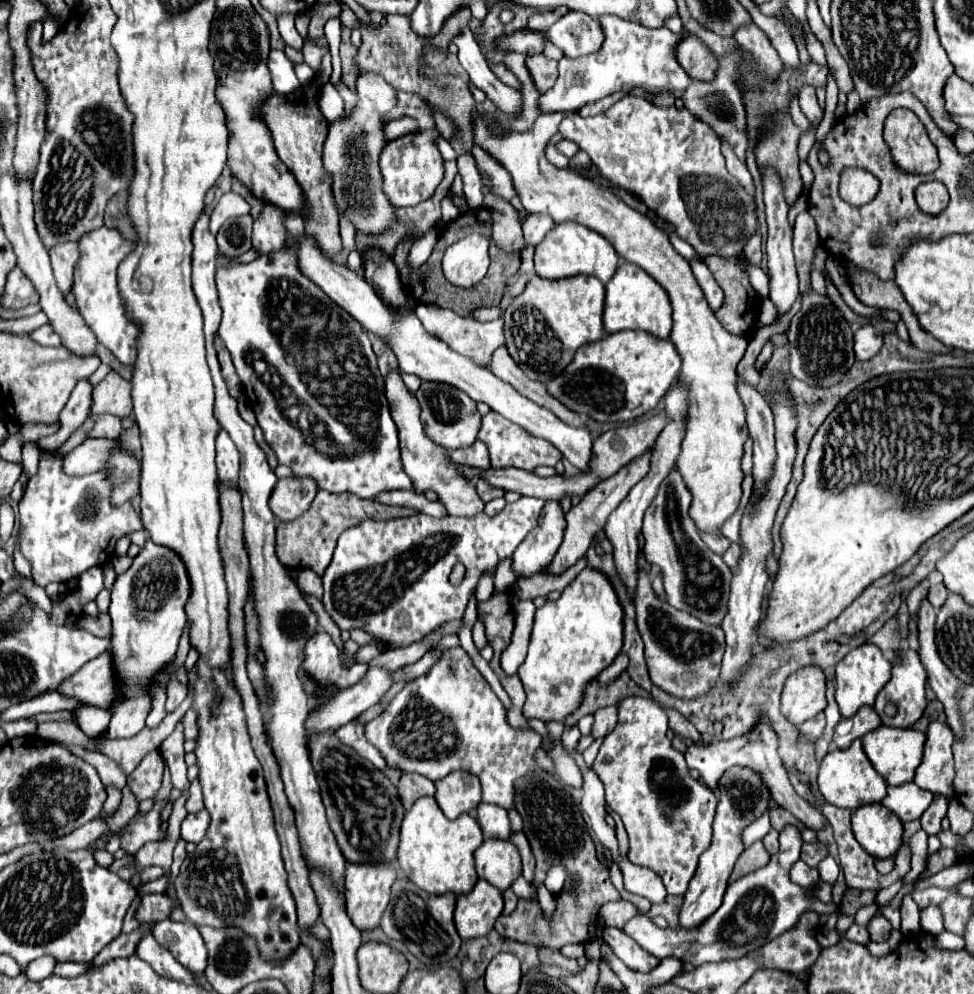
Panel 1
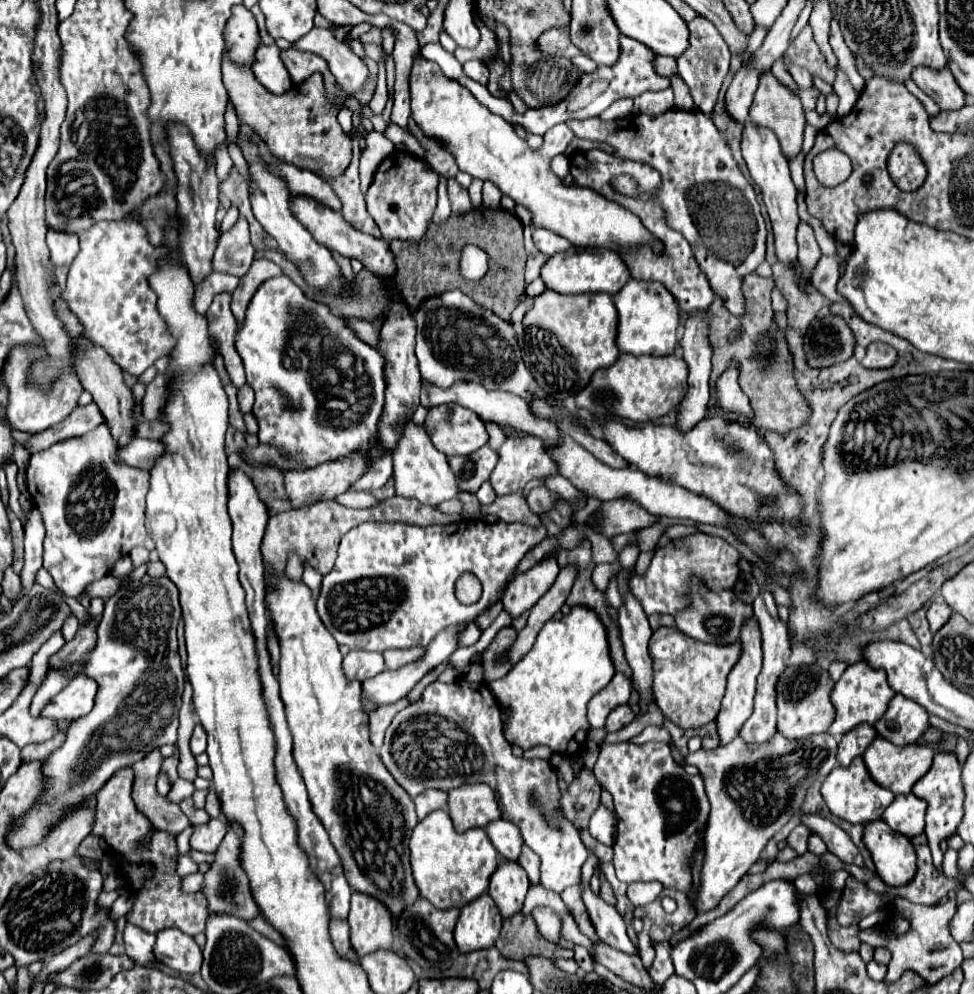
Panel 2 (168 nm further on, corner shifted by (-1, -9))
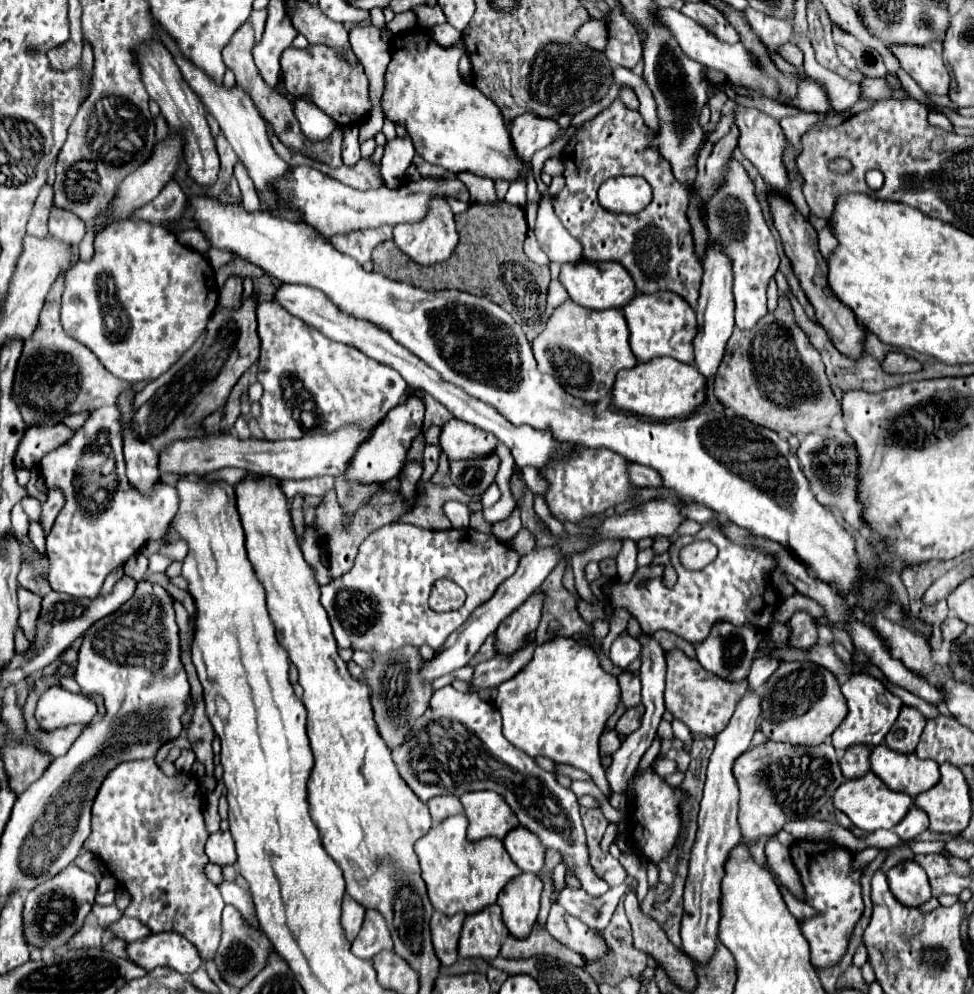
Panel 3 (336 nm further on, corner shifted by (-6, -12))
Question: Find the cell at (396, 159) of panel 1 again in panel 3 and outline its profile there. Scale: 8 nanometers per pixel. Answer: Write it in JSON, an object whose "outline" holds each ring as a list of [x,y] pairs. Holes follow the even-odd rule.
{"outline":[[[434,198],[430,204],[428,216],[422,222],[394,226],[394,242],[404,254],[408,254],[412,260],[416,260],[422,266],[432,266],[432,264],[448,260],[452,256],[452,252],[456,250],[456,244],[458,244],[454,214],[452,214],[448,202],[442,198]]]}

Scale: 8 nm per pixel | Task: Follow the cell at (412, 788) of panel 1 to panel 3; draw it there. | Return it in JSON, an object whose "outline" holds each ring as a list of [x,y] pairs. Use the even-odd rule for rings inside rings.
{"outline":[[[436,796],[428,802],[428,808],[430,808],[430,814],[432,814],[432,820],[438,824],[442,820],[446,820],[448,816],[456,816],[456,814],[462,814],[464,808],[460,804],[460,800],[456,796]]]}

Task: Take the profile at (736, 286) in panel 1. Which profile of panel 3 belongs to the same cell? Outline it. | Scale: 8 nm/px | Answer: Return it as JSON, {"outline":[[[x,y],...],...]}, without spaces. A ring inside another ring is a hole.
{"outline":[[[784,296],[778,300],[778,308],[756,324],[756,330],[734,330],[716,372],[714,394],[734,414],[774,432],[816,432],[842,414],[840,398],[826,380],[820,354],[798,328]]]}

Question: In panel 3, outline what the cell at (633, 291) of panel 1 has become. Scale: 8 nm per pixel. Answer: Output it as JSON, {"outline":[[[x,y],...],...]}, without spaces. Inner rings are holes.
{"outline":[[[674,292],[638,294],[626,308],[624,316],[630,330],[630,346],[636,358],[648,362],[658,356],[672,356],[684,364],[692,364],[692,336],[696,336],[696,312]]]}

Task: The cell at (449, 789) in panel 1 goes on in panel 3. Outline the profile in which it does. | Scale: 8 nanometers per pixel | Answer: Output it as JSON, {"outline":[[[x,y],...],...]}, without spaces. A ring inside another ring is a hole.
{"outline":[[[492,790],[468,792],[460,796],[460,802],[470,822],[468,840],[472,842],[488,836],[502,840],[512,828],[520,826],[516,820],[516,814],[512,820],[512,808],[508,808],[506,800]]]}

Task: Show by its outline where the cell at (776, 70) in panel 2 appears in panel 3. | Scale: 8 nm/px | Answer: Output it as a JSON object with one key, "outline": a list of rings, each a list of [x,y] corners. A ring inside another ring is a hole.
{"outline":[[[752,8],[742,10],[744,18],[748,18],[748,24],[752,24],[752,30],[758,32],[760,40],[776,52],[776,48],[790,40],[792,36],[792,24],[786,20],[778,20],[772,16],[766,16],[762,12],[756,12]]]}

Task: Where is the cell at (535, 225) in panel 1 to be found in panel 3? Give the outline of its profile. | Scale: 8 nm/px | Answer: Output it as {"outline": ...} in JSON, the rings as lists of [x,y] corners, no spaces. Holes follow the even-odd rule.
{"outline":[[[550,200],[540,202],[534,232],[540,242],[540,248],[548,254],[548,258],[552,262],[576,264],[576,260],[584,258],[582,244],[576,242],[574,236],[568,234],[568,230],[560,222],[560,218],[554,214]]]}

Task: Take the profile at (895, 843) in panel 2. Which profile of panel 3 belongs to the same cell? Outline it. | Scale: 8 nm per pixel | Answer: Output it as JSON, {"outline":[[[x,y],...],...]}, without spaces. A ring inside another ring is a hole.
{"outline":[[[914,860],[892,868],[886,876],[896,900],[900,900],[900,904],[908,904],[908,908],[918,908],[932,898],[928,876]]]}

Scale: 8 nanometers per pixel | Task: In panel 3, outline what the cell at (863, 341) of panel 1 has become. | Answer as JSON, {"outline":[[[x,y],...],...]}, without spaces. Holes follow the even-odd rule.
{"outline":[[[890,352],[886,354],[882,366],[888,374],[910,374],[910,372],[918,372],[922,364],[916,358],[906,356],[904,352]]]}

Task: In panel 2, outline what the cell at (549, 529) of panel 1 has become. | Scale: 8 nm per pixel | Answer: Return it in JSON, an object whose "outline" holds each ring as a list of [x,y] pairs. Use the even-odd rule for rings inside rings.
{"outline":[[[557,557],[551,561],[539,561],[539,565],[533,565],[527,573],[519,573],[503,593],[501,603],[505,611],[509,611],[511,617],[519,617],[523,611],[529,611],[553,585],[557,573]]]}

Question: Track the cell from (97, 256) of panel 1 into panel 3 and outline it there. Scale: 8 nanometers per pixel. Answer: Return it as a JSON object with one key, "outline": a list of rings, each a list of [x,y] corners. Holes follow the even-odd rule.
{"outline":[[[130,218],[128,222],[116,222],[110,224],[110,228],[104,228],[104,232],[100,232],[94,240],[94,256],[90,260],[78,260],[64,276],[64,294],[62,294],[62,328],[68,336],[72,336],[74,340],[82,342],[84,346],[88,346],[98,360],[104,364],[104,368],[108,372],[112,372],[116,378],[122,378],[126,382],[140,382],[140,380],[156,380],[160,374],[164,374],[174,362],[178,362],[178,358],[196,342],[196,338],[200,336],[200,332],[206,328],[206,322],[210,318],[210,314],[214,312],[218,304],[218,286],[214,280],[214,270],[208,264],[206,256],[202,256],[200,252],[184,246],[178,242],[178,238],[162,228],[162,226],[154,226],[150,222],[144,222],[140,218]]]}

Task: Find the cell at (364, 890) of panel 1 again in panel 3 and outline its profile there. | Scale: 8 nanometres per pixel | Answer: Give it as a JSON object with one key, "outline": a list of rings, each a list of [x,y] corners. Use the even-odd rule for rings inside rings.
{"outline":[[[366,910],[362,930],[352,942],[352,954],[358,958],[374,958],[382,950],[392,950],[390,930],[380,912]]]}

